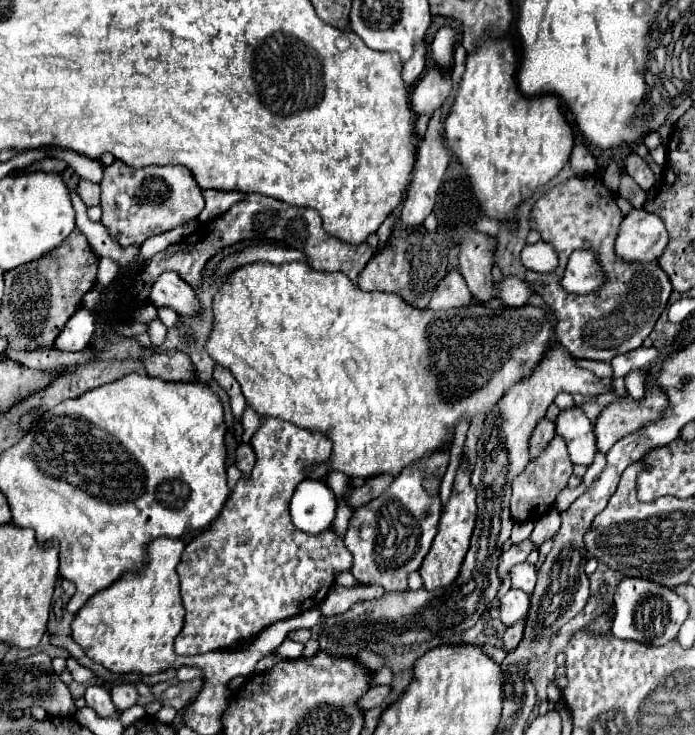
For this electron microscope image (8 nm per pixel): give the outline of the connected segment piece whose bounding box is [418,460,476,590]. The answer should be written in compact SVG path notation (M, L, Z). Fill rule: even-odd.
M460 462L460 470L456 474L456 482L450 494L450 500L442 512L440 518L440 526L438 526L438 534L432 542L430 552L426 554L422 566L420 566L420 576L424 580L424 588L426 590L434 590L434 588L446 588L450 586L450 582L454 582L454 578L458 578L464 556L468 552L468 544L470 544L470 536L474 530L474 520L476 520L476 492L470 484L470 472L466 470L466 462Z

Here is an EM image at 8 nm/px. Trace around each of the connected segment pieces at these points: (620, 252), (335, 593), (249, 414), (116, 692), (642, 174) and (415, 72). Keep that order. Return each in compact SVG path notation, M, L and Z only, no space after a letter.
M632 210L624 216L614 244L616 256L624 262L654 264L668 246L668 230L664 222L644 210Z
M332 586L330 594L324 598L320 612L324 616L336 616L340 612L346 612L350 606L354 606L356 602L364 602L364 600L378 600L382 598L382 590L378 586L352 586L352 588L344 588L344 586Z
M246 408L244 418L242 418L242 426L244 426L244 436L242 436L242 440L244 440L244 442L250 442L250 438L256 434L256 430L258 430L258 426L260 426L260 418L254 416L254 412L252 412L250 408Z
M118 684L112 688L110 694L112 694L112 700L120 712L132 708L132 704L138 702L138 692L136 692L134 684Z
M632 152L628 158L626 158L626 170L628 174L636 180L636 184L642 188L642 190L650 190L654 186L654 172L650 170L650 166L646 164L644 158L640 158L636 152Z
M422 42L422 44L418 44L418 46L416 46L416 50L414 50L412 58L410 58L408 62L404 62L404 68L402 68L402 80L404 80L404 84L406 84L406 88L408 88L408 90L410 90L410 88L418 82L418 78L424 74L424 66L426 66L426 52L428 52L426 42Z

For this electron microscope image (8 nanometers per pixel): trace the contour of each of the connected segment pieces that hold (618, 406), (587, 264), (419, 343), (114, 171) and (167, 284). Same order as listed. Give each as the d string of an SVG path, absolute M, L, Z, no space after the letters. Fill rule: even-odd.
M648 388L640 404L632 398L618 398L606 406L594 426L598 450L608 452L620 438L638 432L642 426L650 426L650 422L658 422L666 412L666 402L666 394L656 388Z
M576 250L558 282L570 294L592 294L606 284L606 272L598 262L596 250Z
M246 264L232 272L226 282L220 286L220 290L214 296L212 302L212 328L210 334L204 342L204 350L208 356L222 368L230 370L232 376L238 380L242 394L248 402L248 406L264 418L280 418L290 424L296 424L300 428L312 430L326 434L326 438L332 440L332 454L328 458L330 472L342 472L350 480L354 478L374 478L380 474L390 474L398 476L406 466L438 452L454 442L454 432L464 416L468 422L474 420L474 416L486 416L498 406L498 402L504 398L506 390L510 386L518 384L520 380L528 378L538 362L546 356L548 350L556 346L556 336L554 336L554 324L552 324L552 314L546 308L540 306L522 306L522 308L506 308L506 310L494 310L488 306L468 306L468 308L458 308L458 310L418 310L404 302L398 294L390 292L364 292L356 284L350 282L340 272L316 272L306 264L284 264L284 266L274 266L274 264ZM428 326L432 328L432 360L430 360L430 332Z
M114 160L104 168L100 188L100 208L104 210L102 224L120 246L140 246L146 238L164 234L166 230L182 226L182 222L194 220L204 208L202 188L194 182L194 174L186 166L130 168L124 162Z
M164 272L154 280L150 288L150 302L154 306L172 306L178 314L196 314L198 298L190 284L186 284L176 272Z

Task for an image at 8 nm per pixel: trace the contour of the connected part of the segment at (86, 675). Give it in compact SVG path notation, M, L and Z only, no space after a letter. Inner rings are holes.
M68 658L68 660L66 660L66 666L68 666L68 670L72 672L72 678L74 678L76 682L92 682L92 680L96 678L96 674L94 674L90 668L80 666L74 658Z

